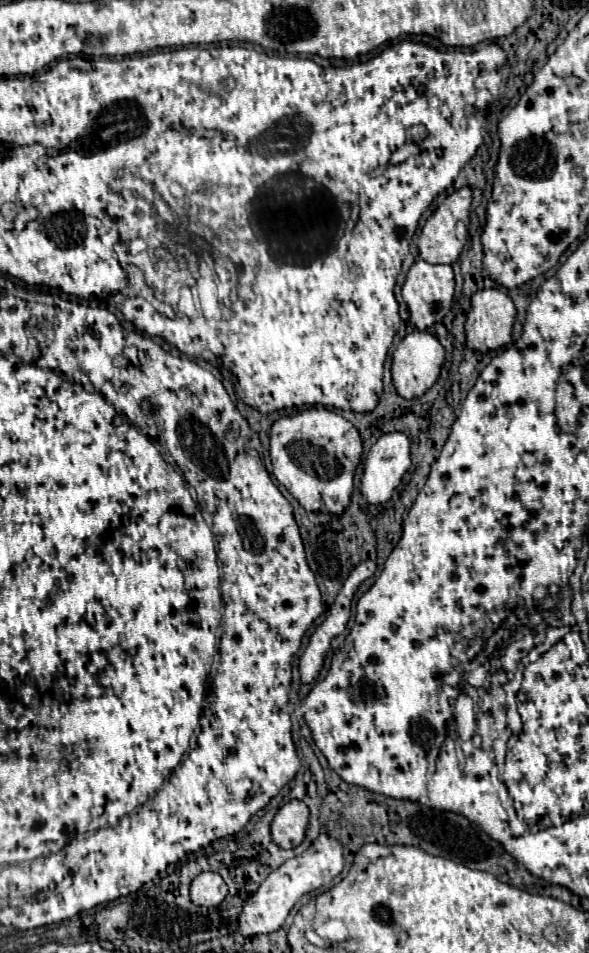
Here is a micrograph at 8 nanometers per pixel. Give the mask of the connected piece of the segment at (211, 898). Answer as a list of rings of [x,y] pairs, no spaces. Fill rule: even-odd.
[[[212,871],[196,875],[190,883],[190,899],[194,905],[216,907],[224,901],[226,893],[228,893],[228,887],[226,887],[224,879]]]

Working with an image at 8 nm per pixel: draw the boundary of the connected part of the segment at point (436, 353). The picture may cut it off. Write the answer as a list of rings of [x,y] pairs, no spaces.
[[[412,331],[410,335],[406,335],[398,343],[398,347],[392,355],[392,383],[396,387],[396,393],[404,399],[416,399],[416,397],[424,395],[426,389],[436,383],[442,361],[444,361],[444,347],[440,345],[440,341],[434,335],[422,333],[422,331]]]

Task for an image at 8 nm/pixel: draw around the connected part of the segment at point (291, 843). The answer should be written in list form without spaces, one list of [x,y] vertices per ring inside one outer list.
[[[290,801],[278,809],[272,819],[270,833],[272,841],[282,849],[292,849],[302,843],[304,831],[308,825],[308,807],[302,801]]]

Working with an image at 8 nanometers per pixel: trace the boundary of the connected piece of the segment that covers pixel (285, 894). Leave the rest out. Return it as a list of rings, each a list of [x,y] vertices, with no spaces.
[[[320,833],[318,839],[300,855],[288,859],[286,863],[282,863],[278,869],[274,869],[264,881],[262,885],[244,901],[242,905],[242,913],[238,917],[238,933],[240,935],[260,935],[260,933],[272,933],[278,931],[282,927],[282,923],[286,921],[290,909],[294,907],[294,903],[304,895],[310,893],[326,883],[330,883],[344,867],[344,857],[342,857],[342,845],[332,839],[326,833]]]

